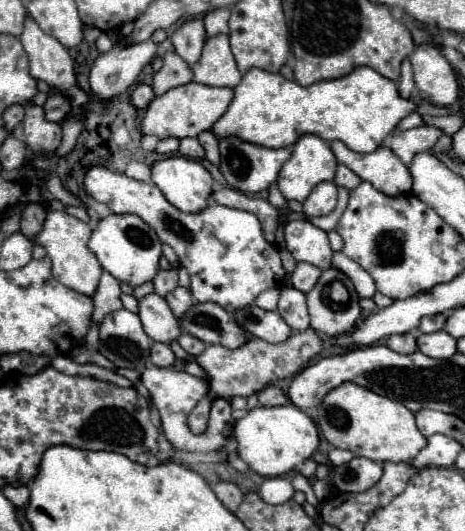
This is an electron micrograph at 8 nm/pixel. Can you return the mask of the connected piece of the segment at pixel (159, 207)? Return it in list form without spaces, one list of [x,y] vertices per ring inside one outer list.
[[[92,165],[86,171],[84,189],[92,199],[106,203],[118,215],[140,215],[140,219],[156,231],[160,241],[176,251],[180,265],[190,273],[192,297],[200,303],[212,301],[228,313],[234,313],[236,309],[252,305],[262,291],[282,287],[286,281],[286,271],[282,269],[278,251],[264,239],[260,221],[248,211],[214,203],[202,211],[184,213],[168,203],[154,183],[130,179],[104,165]]]

